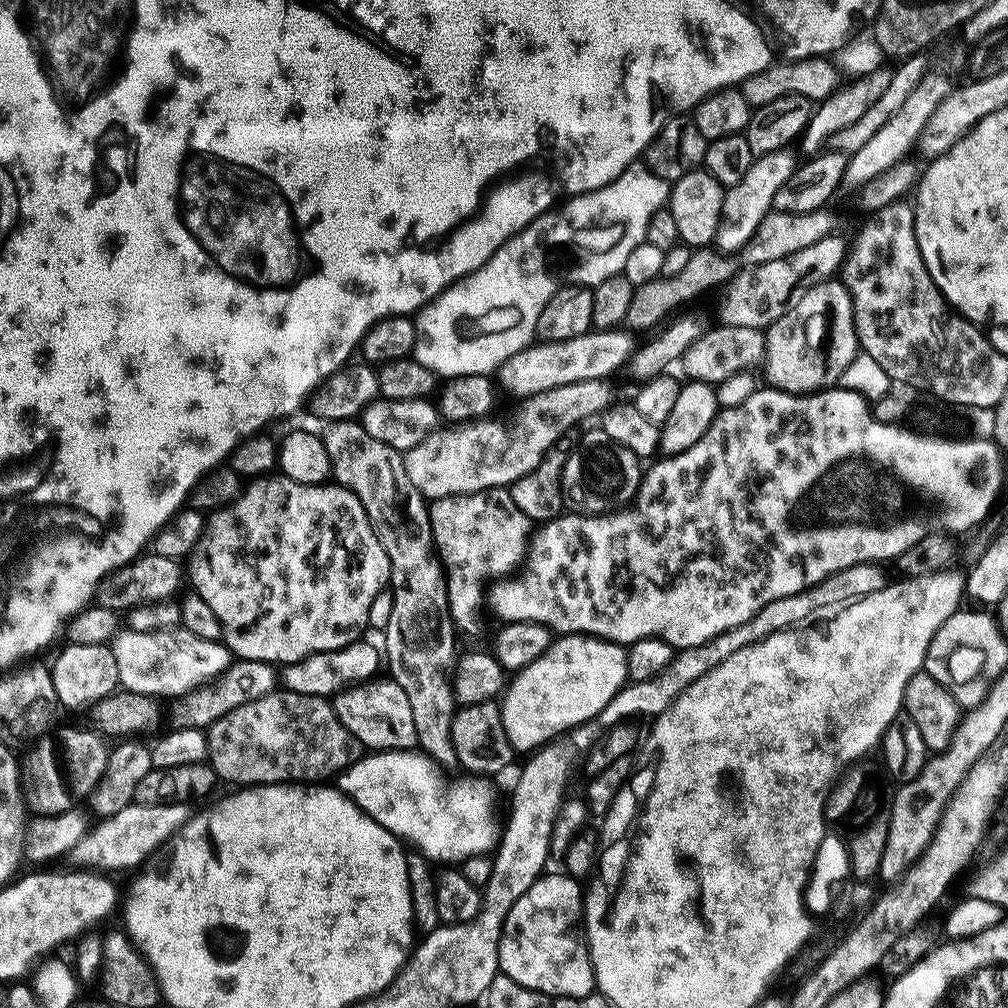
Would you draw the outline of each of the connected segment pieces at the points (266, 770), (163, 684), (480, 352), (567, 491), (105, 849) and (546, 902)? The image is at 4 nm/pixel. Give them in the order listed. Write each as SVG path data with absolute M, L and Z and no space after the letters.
M274 690L270 694L266 694L262 698L254 698L254 702L246 702L242 706L238 706L238 710L230 710L230 714L222 714L222 718L218 718L218 722L214 722L206 729L208 738L208 758L207 763L211 764L215 770L217 777L221 781L224 780L228 786L255 786L258 784L286 784L289 782L324 782L327 776L335 777L337 774L349 768L354 762L352 756L352 747L354 741L352 736L344 729L338 717L336 717L336 709L325 697L307 696L306 694L298 694L297 692L289 692L287 690Z
M172 626L167 630L149 630L146 632L138 632L129 628L128 631L123 632L121 631L113 639L112 649L115 654L115 661L118 663L121 687L129 692L137 692L155 698L163 698L162 696L179 698L187 694L191 688L201 687L207 684L209 680L215 680L216 677L221 676L234 659L227 644L220 640L198 638L183 626Z
M633 166L614 178L614 182L593 192L582 192L565 199L559 206L543 212L517 236L504 243L478 271L445 288L415 313L414 323L419 335L416 337L414 359L440 378L495 373L506 358L518 354L533 341L538 314L542 314L558 286L595 286L606 282L606 278L621 275L626 258L630 258L630 250L645 243L644 235L650 218L669 200L669 181L658 178L647 167Z
M592 426L576 441L564 467L564 495L584 514L607 514L631 505L642 479L641 457L614 442L599 426Z
M133 802L126 806L126 810L118 810L118 814L101 819L101 824L96 829L86 831L75 846L74 856L84 863L81 865L92 870L139 869L161 844L167 844L171 840L189 815L190 808L186 804L142 806Z
M560 870L550 872L537 878L530 886L530 890L526 890L526 894L522 894L518 902L514 902L510 914L506 914L498 950L499 971L503 975L514 978L514 982L530 990L545 992L551 996L569 996L570 998L591 996L596 988L596 976L592 972L592 954L588 951L584 927L586 896L585 893L580 893L581 881Z

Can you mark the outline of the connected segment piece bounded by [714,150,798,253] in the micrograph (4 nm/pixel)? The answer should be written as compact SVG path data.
M791 151L775 152L755 157L746 170L746 178L742 182L731 185L724 193L722 202L723 215L720 216L718 230L714 241L715 247L722 253L737 253L754 235L760 222L768 212L773 211L774 194L782 187L782 182L790 178L790 174L798 167L798 160L791 156Z

